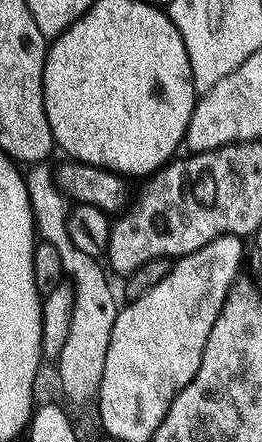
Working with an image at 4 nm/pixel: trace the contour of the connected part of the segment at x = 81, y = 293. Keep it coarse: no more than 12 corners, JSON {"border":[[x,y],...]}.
{"border":[[47,162],[26,182],[36,234],[72,288],[63,394],[95,400],[118,302],[109,272],[66,229],[70,200]]}

